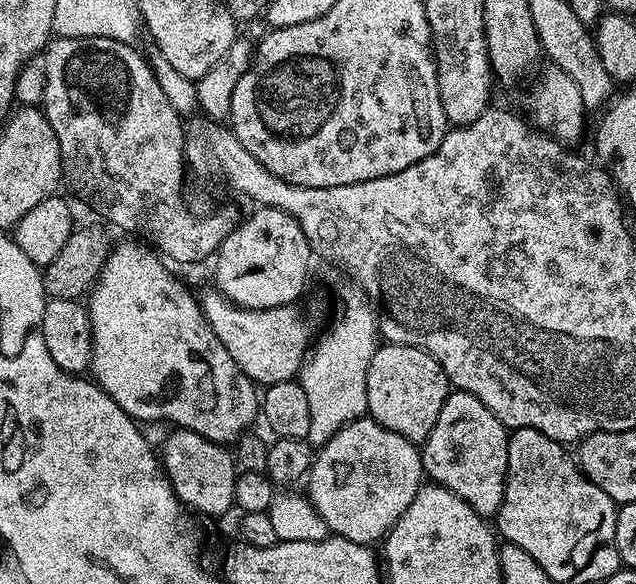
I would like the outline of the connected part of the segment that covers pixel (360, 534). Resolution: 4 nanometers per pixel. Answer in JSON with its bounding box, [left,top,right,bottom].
[305,416,424,546]

